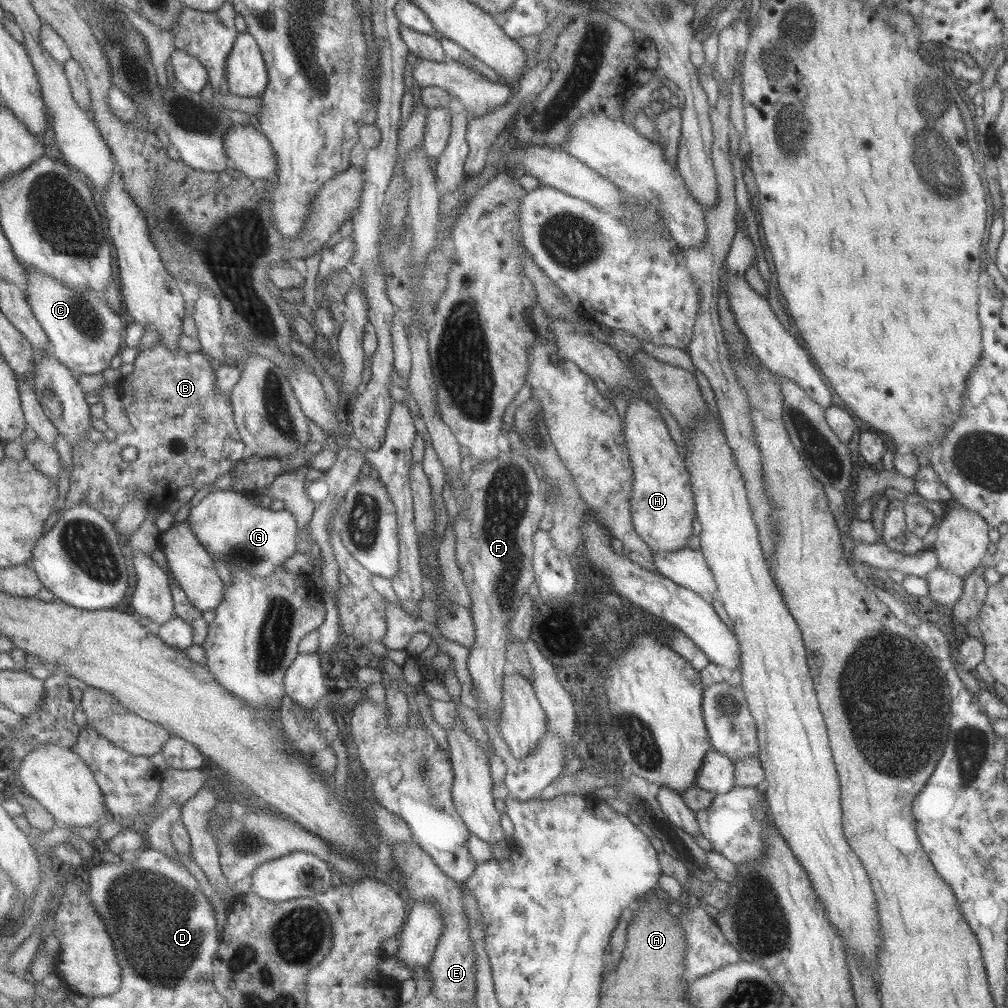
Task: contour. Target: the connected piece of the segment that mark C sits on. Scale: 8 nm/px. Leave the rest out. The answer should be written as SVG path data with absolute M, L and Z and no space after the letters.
M27 269L29 288L26 296L31 309L52 342L53 354L78 375L103 374L119 354L128 320L119 316L106 300L93 290L75 290L59 280Z

